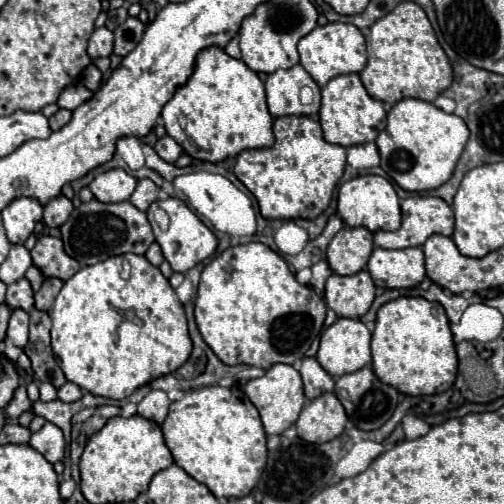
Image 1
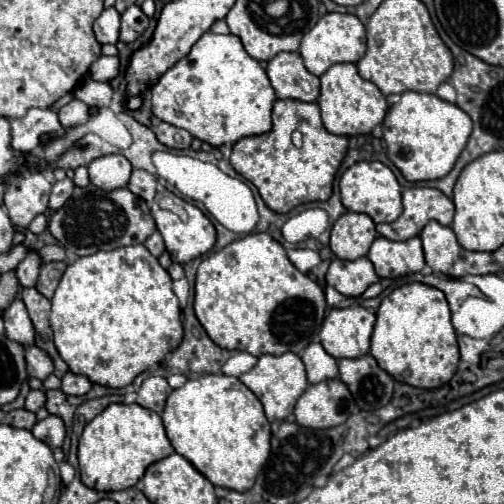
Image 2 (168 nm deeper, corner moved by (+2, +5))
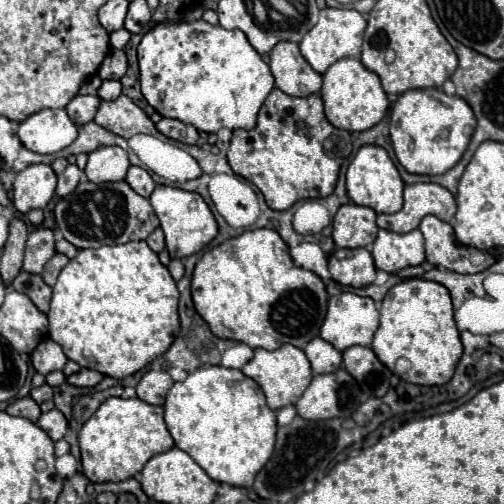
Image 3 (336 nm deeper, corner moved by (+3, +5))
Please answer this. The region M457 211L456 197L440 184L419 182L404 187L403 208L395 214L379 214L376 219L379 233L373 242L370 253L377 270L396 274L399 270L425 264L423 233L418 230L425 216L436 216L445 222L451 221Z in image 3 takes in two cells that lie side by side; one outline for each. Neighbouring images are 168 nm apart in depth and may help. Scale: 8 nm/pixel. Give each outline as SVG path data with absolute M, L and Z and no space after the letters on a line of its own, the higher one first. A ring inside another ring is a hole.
M419 182L404 187L403 208L395 214L379 214L377 227L397 234L418 229L425 216L451 221L457 211L456 197L440 184Z
M415 229L407 234L379 230L370 253L377 270L396 274L399 270L425 264L424 237Z

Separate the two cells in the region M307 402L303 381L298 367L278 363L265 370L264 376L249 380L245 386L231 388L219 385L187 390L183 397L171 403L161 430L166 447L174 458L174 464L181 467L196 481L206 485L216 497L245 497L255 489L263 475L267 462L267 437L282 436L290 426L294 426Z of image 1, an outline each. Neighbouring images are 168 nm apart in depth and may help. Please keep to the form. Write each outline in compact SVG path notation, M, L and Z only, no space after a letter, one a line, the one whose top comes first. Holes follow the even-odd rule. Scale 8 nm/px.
M283 363L273 365L265 370L264 376L249 380L242 388L260 414L267 437L282 436L288 427L294 426L307 402L298 367Z
M237 385L187 390L180 401L171 403L161 430L174 464L206 485L217 500L250 494L266 468L267 435L260 414Z

